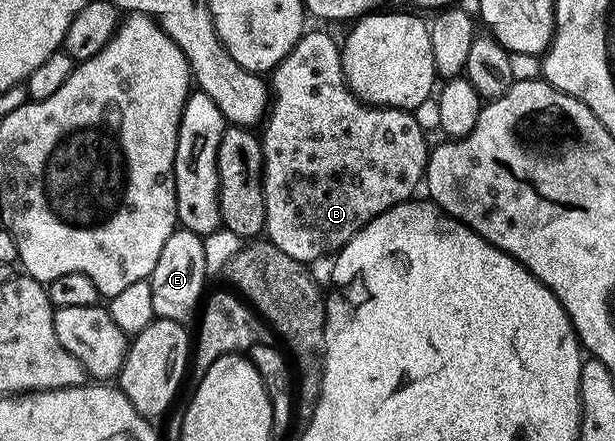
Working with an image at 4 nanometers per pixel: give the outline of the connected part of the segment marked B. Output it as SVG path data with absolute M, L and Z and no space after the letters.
M304 32L298 43L281 59L281 63L276 65L269 74L269 108L267 116L262 122L261 140L263 142L263 194L265 195L265 230L266 240L271 241L289 259L297 259L304 263L319 261L323 256L334 255L343 246L353 239L363 228L377 215L389 211L395 205L402 205L403 202L412 200L416 196L415 188L420 188L427 171L427 159L429 156L429 144L427 145L428 134L418 125L414 112L406 109L385 109L373 105L366 105L360 101L354 93L347 87L347 80L343 74L343 64L339 54L341 45L338 40L334 41L327 33Z

